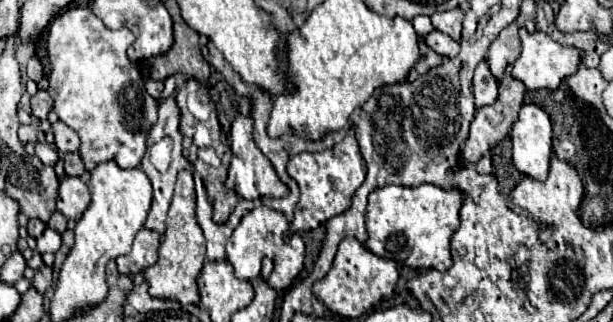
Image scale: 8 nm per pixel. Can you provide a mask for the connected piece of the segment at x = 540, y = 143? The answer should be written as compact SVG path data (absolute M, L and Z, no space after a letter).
M535 104L521 106L519 120L511 130L513 164L525 176L545 180L549 174L553 130L549 116Z

